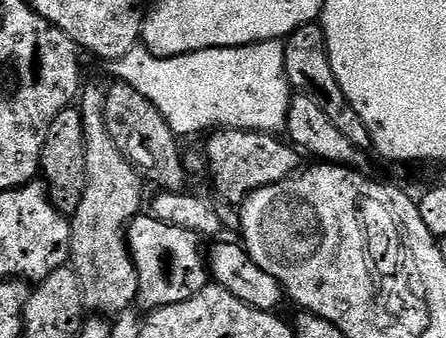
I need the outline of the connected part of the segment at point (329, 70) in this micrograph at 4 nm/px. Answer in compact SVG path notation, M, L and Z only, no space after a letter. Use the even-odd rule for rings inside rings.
M318 22L306 23L304 27L299 27L294 33L287 36L283 48L285 49L287 82L291 84L292 88L298 94L313 97L313 101L317 101L317 105L321 105L325 117L329 117L329 121L333 125L337 125L337 130L345 133L345 137L349 137L349 141L354 147L370 148L371 138L369 129L365 129L365 121L361 121L361 117L357 117L357 109L353 109L353 105L349 105L345 93L341 93L341 85L337 85L337 77L333 73L333 65L329 61L322 26Z

